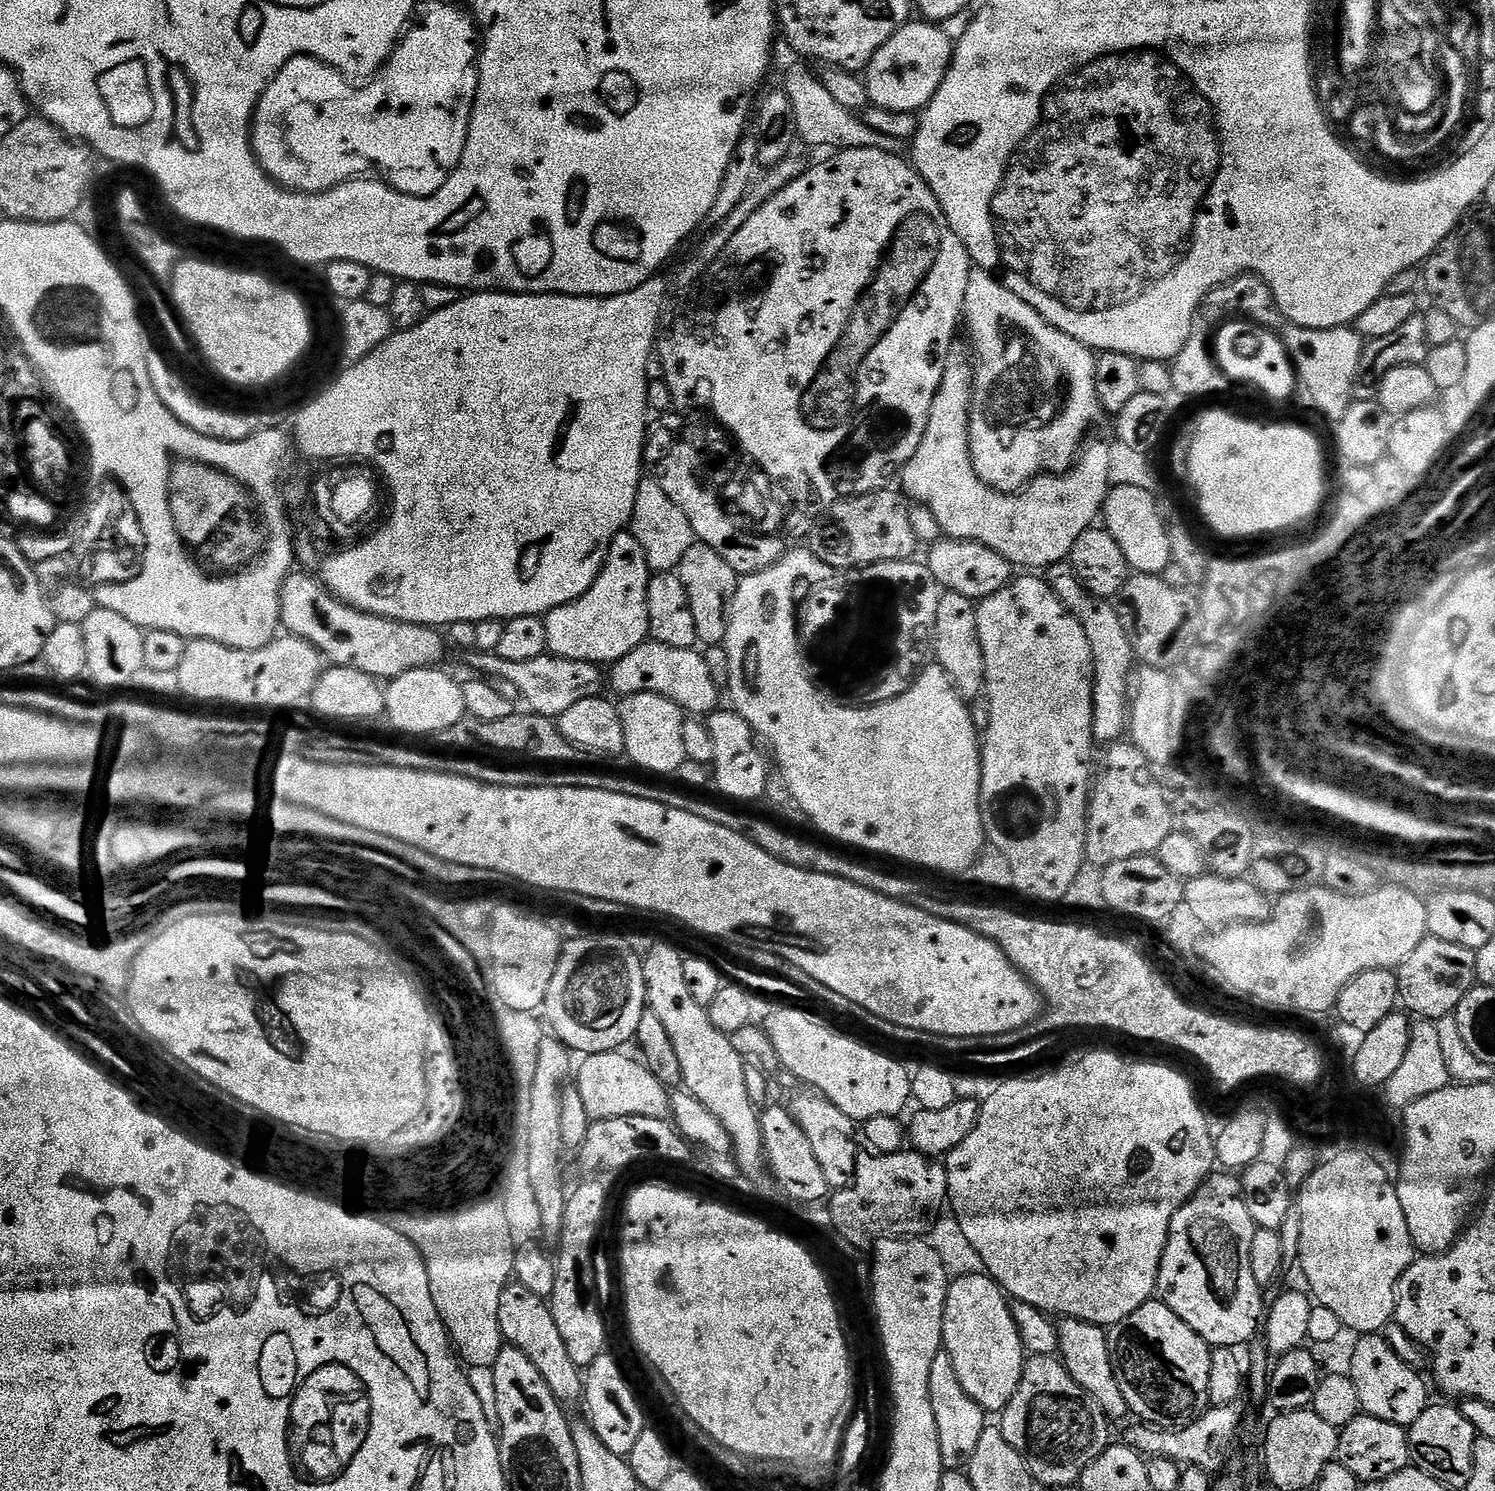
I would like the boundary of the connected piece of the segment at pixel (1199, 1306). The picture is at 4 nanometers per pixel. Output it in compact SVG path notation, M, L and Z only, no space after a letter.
M1224 1170L1209 1176L1170 1222L1156 1292L1212 1348L1239 1349L1239 1344L1261 1331L1265 1293L1250 1270L1250 1246L1256 1230L1254 1218L1246 1210L1240 1176Z

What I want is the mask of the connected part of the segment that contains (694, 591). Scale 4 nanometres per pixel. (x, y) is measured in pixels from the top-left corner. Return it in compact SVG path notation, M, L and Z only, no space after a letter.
M694 542L690 550L682 554L678 575L682 586L686 586L686 598L690 598L697 641L704 646L723 645L732 613L732 599L740 585L740 577L715 550L699 542Z

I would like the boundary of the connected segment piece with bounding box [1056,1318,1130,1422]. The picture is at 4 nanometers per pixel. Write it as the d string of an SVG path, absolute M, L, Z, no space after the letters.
M1085 1320L1059 1321L1057 1342L1059 1344L1058 1356L1064 1365L1064 1369L1086 1390L1086 1394L1108 1417L1109 1421L1129 1419L1128 1403L1122 1398L1122 1390L1118 1386L1118 1378L1114 1378L1114 1366L1110 1362L1110 1350L1108 1349L1108 1334L1101 1325L1091 1324Z

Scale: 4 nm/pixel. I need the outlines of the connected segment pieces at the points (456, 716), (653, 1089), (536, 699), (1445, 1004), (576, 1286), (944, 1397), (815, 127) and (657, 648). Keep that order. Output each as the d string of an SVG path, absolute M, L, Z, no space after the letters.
M439 667L435 668L412 668L406 674L397 676L395 680L387 685L384 693L384 712L388 720L400 732L409 732L412 736L424 736L435 734L447 728L457 727L461 723L460 719L465 719L464 699L460 689L461 681L451 680L446 673L440 672Z
M623 1051L593 1052L585 1055L574 1076L574 1086L586 1105L586 1114L592 1120L641 1116L646 1122L664 1122L672 1115L669 1089L651 1073L639 1059L623 1056Z
M473 651L471 656L472 668L476 671L473 673L492 680L506 678L506 682L513 684L516 696L525 696L529 706L536 711L535 715L540 718L558 718L570 710L570 706L582 702L582 698L594 698L606 688L605 669L590 662L567 660L551 654L539 656L530 662L506 662L491 652Z
M1427 935L1418 950L1414 950L1414 954L1400 964L1396 977L1400 991L1399 1003L1413 1017L1435 1022L1453 1015L1462 998L1466 998L1469 990L1477 987L1476 953L1466 946L1442 942L1442 938Z
M584 1184L567 1193L565 1213L558 1247L554 1252L556 1273L550 1307L554 1314L554 1326L562 1333L566 1342L566 1354L570 1354L581 1370L586 1370L599 1356L605 1355L604 1343L608 1332L604 1329L604 1316L596 1305L596 1268L592 1265L592 1247L604 1220L604 1188L600 1184Z
M943 1350L934 1358L934 1366L930 1366L930 1398L938 1422L938 1446L942 1450L945 1469L963 1469L978 1447L978 1438L982 1438L986 1413L966 1390L962 1390L962 1382L958 1382L958 1374L954 1374L954 1362L950 1362L948 1353Z
M796 62L800 64L792 65L786 72L784 84L782 84L783 91L786 92L787 97L791 100L791 108L794 112L795 126L801 143L806 143L810 146L820 146L822 148L832 148L828 150L843 150L843 149L878 149L886 153L894 153L896 155L903 155L906 150L905 141L900 139L887 137L886 134L881 134L878 130L873 130L870 126L866 126L864 120L851 109L839 105L837 101L830 95L830 90L819 78L819 75L812 72L808 67L802 65L805 63Z
M655 642L639 644L626 658L616 661L610 668L610 688L623 698L634 694L658 694L670 698L685 714L704 718L717 711L721 689L710 678L710 666L696 648L675 648Z

